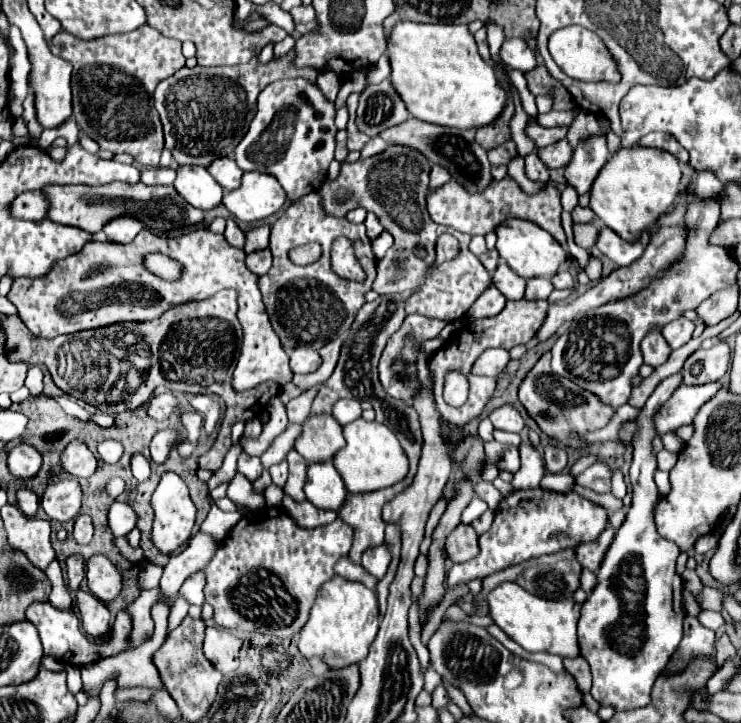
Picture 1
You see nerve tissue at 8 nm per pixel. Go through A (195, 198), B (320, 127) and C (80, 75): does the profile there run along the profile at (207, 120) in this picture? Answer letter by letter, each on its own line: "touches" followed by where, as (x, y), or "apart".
A: touches (191, 163)
B: touches (256, 103)
C: touches (156, 108)

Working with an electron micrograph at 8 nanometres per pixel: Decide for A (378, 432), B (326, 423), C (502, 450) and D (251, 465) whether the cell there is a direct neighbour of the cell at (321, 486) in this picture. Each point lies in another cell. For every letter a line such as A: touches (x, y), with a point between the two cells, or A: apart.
A: touches (340, 475)
B: touches (319, 462)
C: apart
D: apart

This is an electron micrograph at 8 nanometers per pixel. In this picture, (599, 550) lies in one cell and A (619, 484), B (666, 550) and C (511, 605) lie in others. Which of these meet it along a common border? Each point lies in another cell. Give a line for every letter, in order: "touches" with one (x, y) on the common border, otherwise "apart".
A: apart
B: touches (607, 551)
C: apart

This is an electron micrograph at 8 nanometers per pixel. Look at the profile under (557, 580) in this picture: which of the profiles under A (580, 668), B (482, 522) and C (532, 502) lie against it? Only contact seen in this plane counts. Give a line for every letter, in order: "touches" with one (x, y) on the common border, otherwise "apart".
A: apart
B: apart
C: touches (529, 559)

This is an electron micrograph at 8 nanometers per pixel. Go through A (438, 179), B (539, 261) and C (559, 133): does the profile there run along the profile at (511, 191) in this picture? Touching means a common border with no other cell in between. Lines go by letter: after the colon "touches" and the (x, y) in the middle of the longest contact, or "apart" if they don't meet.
A: touches (441, 185)
B: touches (538, 225)
C: apart

